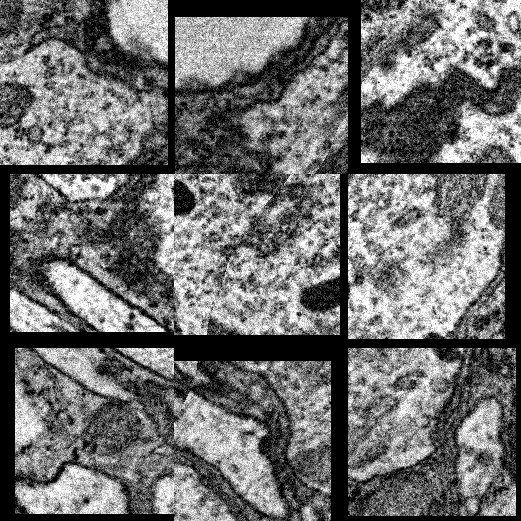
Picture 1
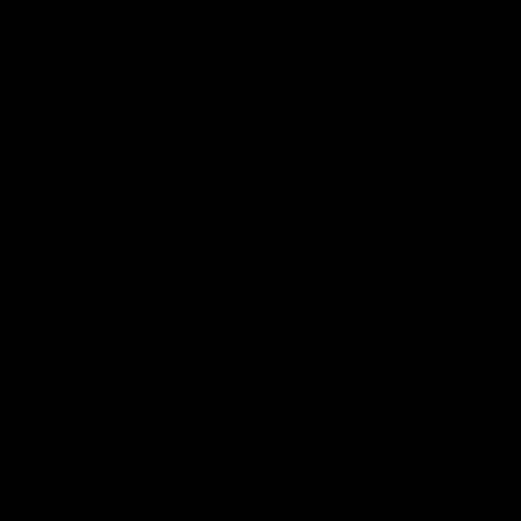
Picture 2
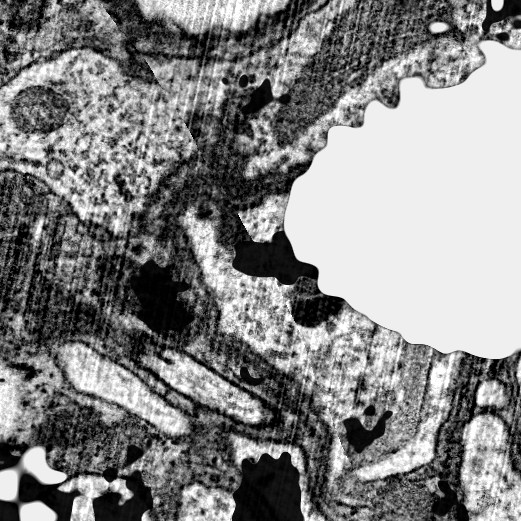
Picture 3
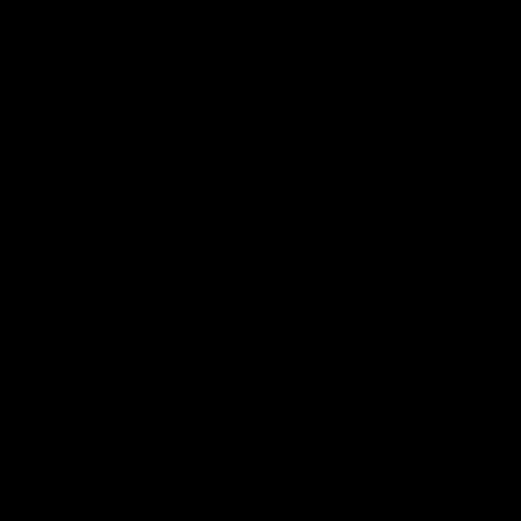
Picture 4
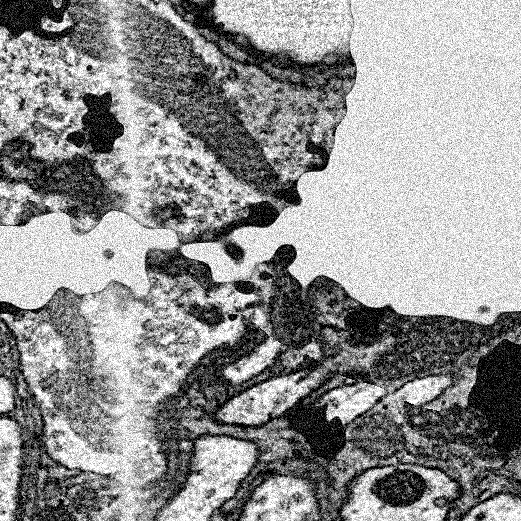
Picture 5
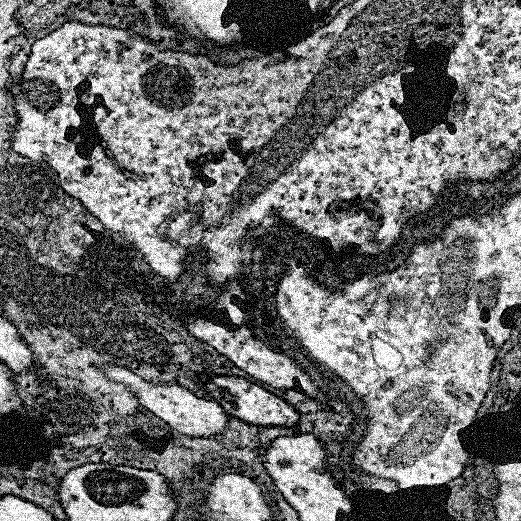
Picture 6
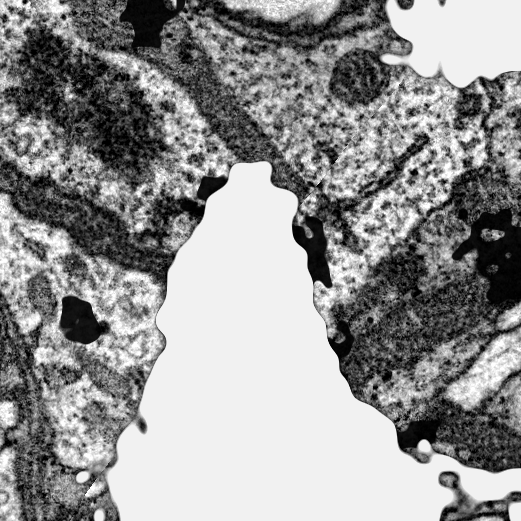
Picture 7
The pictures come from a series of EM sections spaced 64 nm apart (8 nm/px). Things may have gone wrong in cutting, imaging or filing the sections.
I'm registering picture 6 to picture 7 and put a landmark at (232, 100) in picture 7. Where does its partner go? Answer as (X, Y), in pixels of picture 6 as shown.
(296, 111)

